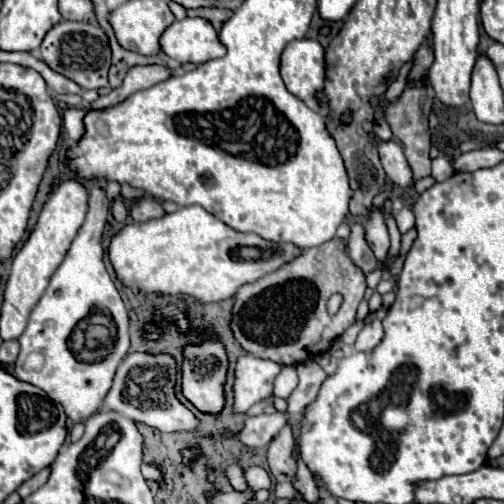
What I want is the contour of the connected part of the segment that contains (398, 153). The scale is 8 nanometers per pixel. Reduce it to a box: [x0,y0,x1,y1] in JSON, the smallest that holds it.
[377,141,413,189]

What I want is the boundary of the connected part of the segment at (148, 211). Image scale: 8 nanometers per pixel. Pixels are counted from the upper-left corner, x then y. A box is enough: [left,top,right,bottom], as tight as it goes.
[131,197,163,221]

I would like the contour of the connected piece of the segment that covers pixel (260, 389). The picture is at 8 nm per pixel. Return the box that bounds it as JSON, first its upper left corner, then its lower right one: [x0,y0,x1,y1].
[233,355,281,413]

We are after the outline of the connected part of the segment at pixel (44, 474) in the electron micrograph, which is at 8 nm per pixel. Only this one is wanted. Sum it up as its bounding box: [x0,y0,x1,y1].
[17,467,49,497]

